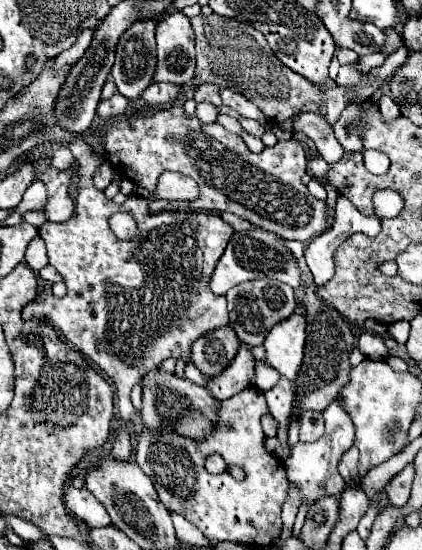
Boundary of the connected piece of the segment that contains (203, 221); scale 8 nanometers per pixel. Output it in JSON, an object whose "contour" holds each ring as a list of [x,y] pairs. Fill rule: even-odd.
{"contour":[[[81,137],[73,139],[69,143],[69,149],[71,153],[75,155],[77,163],[79,163],[79,195],[77,195],[77,207],[75,207],[75,213],[69,221],[65,223],[45,223],[39,227],[39,235],[43,237],[45,245],[47,245],[47,255],[49,255],[49,265],[53,265],[65,279],[65,285],[67,285],[67,297],[59,299],[59,297],[45,297],[41,301],[33,301],[29,303],[25,309],[23,309],[23,319],[43,319],[47,321],[49,325],[53,325],[55,329],[59,329],[67,341],[71,341],[83,355],[87,355],[93,363],[97,363],[109,377],[111,381],[115,383],[117,387],[117,399],[119,399],[119,413],[121,413],[121,419],[123,423],[131,423],[133,415],[135,415],[135,409],[131,405],[131,399],[129,399],[129,393],[131,393],[131,387],[135,383],[141,381],[141,371],[147,371],[149,367],[159,367],[163,359],[167,357],[189,357],[189,351],[191,351],[191,345],[193,341],[199,337],[199,335],[205,335],[205,331],[211,331],[213,327],[223,327],[223,325],[229,325],[229,317],[227,317],[227,303],[225,303],[225,297],[219,297],[219,295],[213,295],[209,291],[209,279],[213,275],[213,269],[219,261],[219,257],[223,255],[231,235],[233,235],[233,227],[229,223],[225,223],[221,219],[221,215],[215,215],[215,213],[207,213],[207,211],[191,211],[191,213],[183,213],[183,211],[161,211],[161,213],[149,213],[147,207],[149,207],[149,201],[151,201],[151,195],[147,199],[139,197],[139,195],[131,195],[121,207],[117,207],[111,199],[107,199],[103,195],[103,191],[95,189],[93,185],[93,173],[95,169],[103,163],[103,158],[98,156],[92,149],[89,147]],[[115,211],[129,211],[137,223],[137,235],[129,241],[121,241],[115,237],[115,233],[109,229],[109,217],[115,213]]]}

